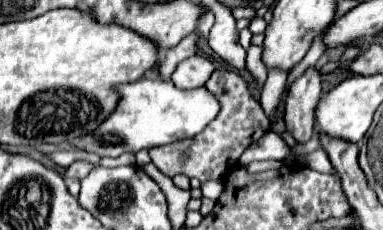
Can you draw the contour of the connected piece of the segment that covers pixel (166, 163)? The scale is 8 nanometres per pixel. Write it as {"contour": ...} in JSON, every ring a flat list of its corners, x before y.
{"contour":[[218,68,212,72,206,86,212,94,216,94,222,106,216,120,212,120,212,124,204,128,204,132,192,138,150,150,152,164,170,178,176,174,186,174,188,178,198,178,200,182,222,180,238,164,242,152,268,132,268,120,262,112,260,102,252,96,250,84,244,76,228,68]]}

